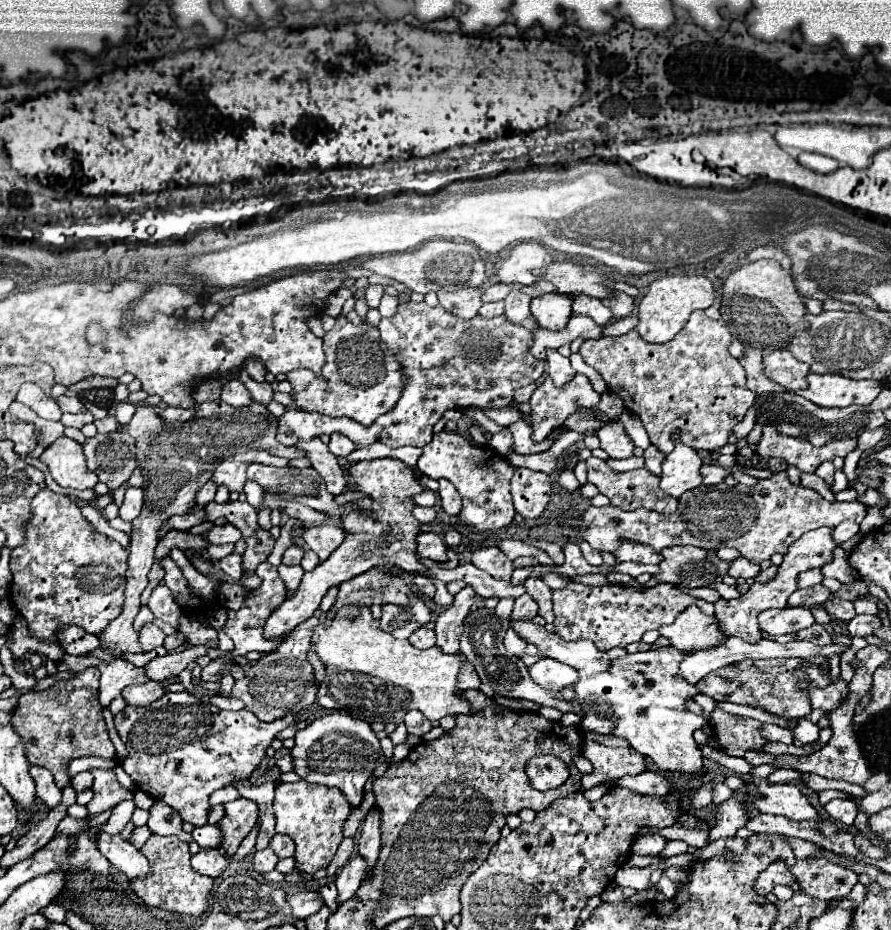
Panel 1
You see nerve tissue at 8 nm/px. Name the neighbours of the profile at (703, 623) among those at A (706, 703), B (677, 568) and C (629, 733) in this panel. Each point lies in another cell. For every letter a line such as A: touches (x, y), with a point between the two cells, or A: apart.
A: apart
B: apart
C: touches (677, 648)

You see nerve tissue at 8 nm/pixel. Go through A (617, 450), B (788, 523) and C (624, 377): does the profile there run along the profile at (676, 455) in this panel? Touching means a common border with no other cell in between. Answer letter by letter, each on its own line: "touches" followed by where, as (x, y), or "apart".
A: apart
B: touches (689, 489)
C: touches (686, 445)

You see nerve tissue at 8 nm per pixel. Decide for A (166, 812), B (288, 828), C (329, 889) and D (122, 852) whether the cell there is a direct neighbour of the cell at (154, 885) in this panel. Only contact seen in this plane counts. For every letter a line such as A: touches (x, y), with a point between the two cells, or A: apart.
A: touches (171, 835)
B: apart
C: apart
D: touches (148, 864)

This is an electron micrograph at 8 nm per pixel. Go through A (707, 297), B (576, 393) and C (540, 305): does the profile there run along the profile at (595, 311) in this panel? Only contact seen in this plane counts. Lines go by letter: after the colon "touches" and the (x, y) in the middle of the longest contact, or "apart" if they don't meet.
A: apart
B: apart
C: touches (572, 305)

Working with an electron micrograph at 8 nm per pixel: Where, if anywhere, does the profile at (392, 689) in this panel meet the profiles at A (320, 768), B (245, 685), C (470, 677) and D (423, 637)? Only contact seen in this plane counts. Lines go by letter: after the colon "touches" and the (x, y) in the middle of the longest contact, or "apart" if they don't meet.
A: touches (353, 715)
B: touches (313, 629)
C: touches (457, 677)
D: touches (420, 647)

